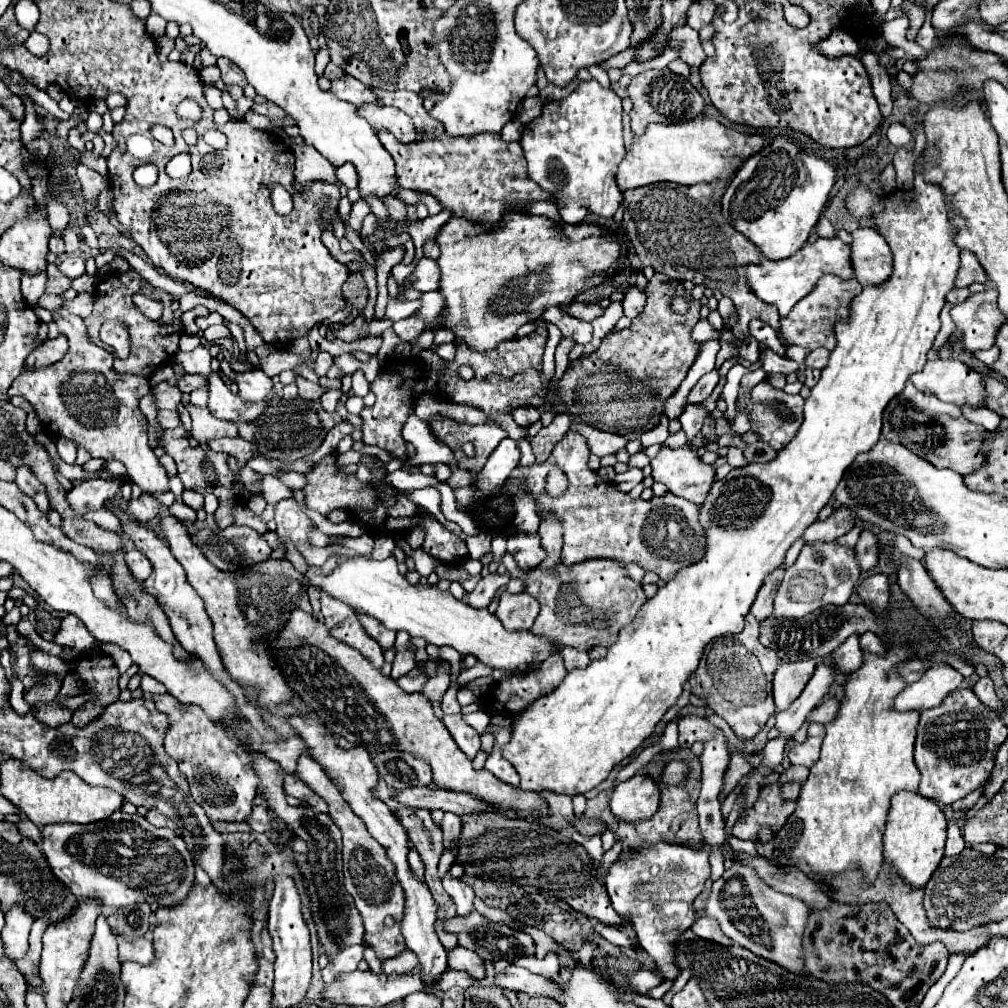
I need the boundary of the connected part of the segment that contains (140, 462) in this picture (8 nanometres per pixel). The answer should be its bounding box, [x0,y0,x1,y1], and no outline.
[6,307,168,497]

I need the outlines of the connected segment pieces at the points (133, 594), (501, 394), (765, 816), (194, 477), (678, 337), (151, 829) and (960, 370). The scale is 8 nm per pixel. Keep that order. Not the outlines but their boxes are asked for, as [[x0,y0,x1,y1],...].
[[112,551,180,645],[360,327,550,459],[732,785,796,841],[160,425,242,529],[554,273,702,435],[40,811,194,907],[910,359,986,409]]

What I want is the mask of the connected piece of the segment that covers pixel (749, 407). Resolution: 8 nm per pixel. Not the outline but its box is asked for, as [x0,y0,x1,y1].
[736,381,804,451]

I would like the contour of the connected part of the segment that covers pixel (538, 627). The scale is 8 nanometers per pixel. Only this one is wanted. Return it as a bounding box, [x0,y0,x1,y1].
[501,552,648,651]

